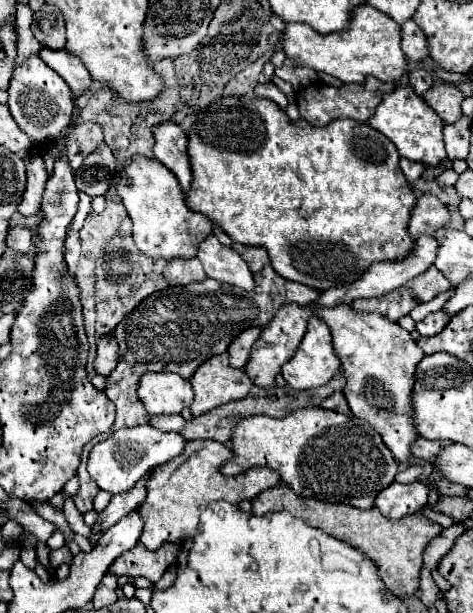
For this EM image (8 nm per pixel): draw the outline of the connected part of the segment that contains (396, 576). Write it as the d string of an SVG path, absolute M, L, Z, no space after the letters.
M278 485L268 491L262 491L252 499L252 513L264 515L272 511L288 511L294 517L302 519L310 527L322 529L328 535L334 535L338 539L348 541L350 545L358 547L362 553L370 555L370 559L380 569L380 579L388 587L388 591L396 597L412 597L420 595L420 569L422 569L422 553L424 547L442 531L440 525L426 519L422 513L406 515L398 521L386 519L376 507L372 509L354 509L346 503L322 503L314 499L302 499L298 497L290 487Z

